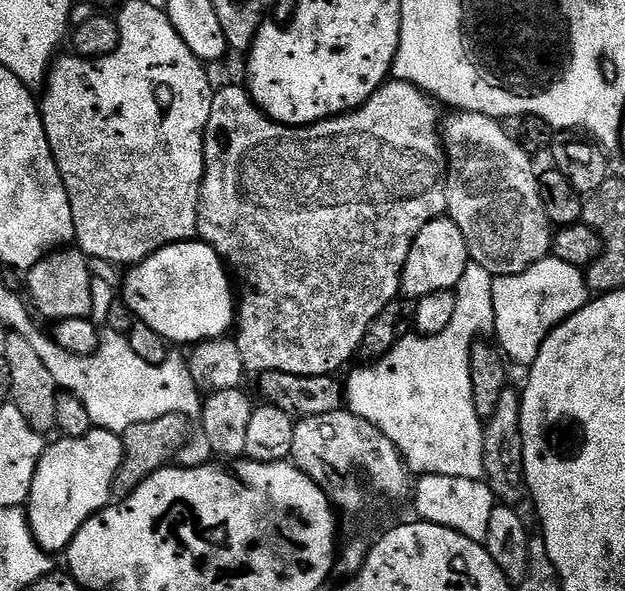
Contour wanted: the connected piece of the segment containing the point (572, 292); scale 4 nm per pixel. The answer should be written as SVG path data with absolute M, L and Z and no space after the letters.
M548 255L517 275L496 277L493 283L494 340L508 362L530 367L545 339L566 317L589 300L586 276L575 265Z

